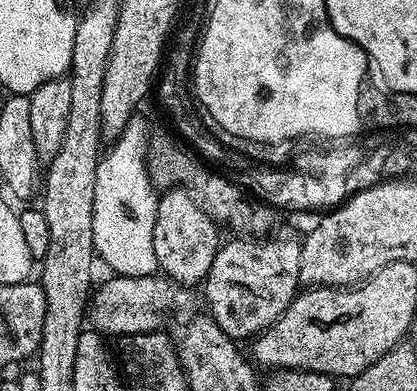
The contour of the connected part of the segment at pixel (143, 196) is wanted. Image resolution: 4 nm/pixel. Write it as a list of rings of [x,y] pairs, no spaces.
[[[134,116],[126,124],[126,128],[120,133],[120,137],[111,143],[112,146],[107,147],[106,153],[101,157],[98,168],[96,169],[96,191],[94,192],[94,244],[96,245],[95,253],[112,269],[117,275],[125,278],[141,278],[142,276],[150,276],[156,274],[158,267],[156,257],[154,256],[154,216],[156,215],[156,199],[158,197],[157,187],[152,184],[152,177],[148,174],[148,140],[150,137],[150,129],[146,123],[140,119],[140,116]]]

